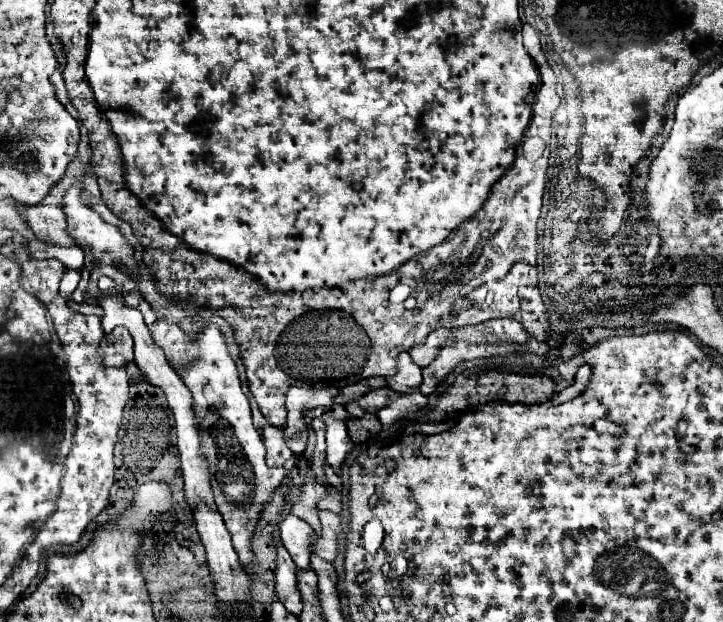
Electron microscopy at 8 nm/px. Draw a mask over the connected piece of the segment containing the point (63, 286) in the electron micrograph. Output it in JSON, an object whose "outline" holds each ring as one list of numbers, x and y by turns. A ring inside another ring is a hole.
{"outline":[[66,270,62,282,60,282,60,290,62,290,62,296,68,296,66,292,73,292,81,279,80,270]]}

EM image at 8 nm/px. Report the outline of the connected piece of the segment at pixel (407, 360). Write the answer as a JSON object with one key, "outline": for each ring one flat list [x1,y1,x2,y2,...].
{"outline":[[408,352,398,354,398,368,396,376,386,378,388,386,396,392,408,392,410,388,418,388,422,384,422,368,416,366]]}

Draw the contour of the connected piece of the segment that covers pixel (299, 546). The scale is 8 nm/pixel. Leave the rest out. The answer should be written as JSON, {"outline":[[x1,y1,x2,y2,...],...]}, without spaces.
{"outline":[[288,514,282,518,280,522,280,536,282,542,286,546,286,550,290,552,292,560,296,562,298,568,308,568,310,566,310,540,314,538,314,530,310,528,310,524,306,524,304,520,300,520,294,514]]}

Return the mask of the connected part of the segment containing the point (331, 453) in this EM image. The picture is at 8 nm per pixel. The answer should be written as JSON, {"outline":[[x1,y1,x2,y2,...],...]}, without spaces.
{"outline":[[334,420,326,426,326,462,332,468,340,468,354,448,354,442,350,440,346,432,346,424,342,420]]}

